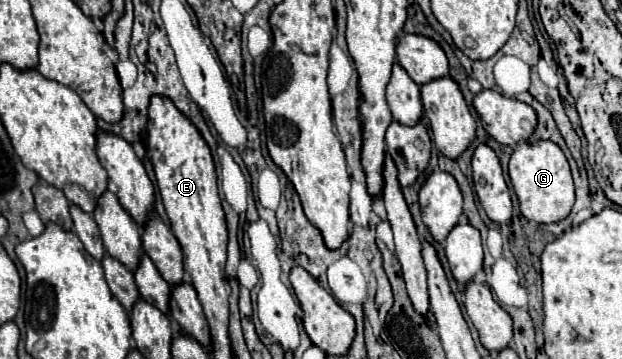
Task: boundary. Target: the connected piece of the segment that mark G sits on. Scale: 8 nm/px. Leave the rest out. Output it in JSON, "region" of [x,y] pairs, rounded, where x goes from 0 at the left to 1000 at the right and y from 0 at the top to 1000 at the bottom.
{"region":[[[868,390],[830,401],[820,435],[817,485],[836,563],[836,591],[846,613],[859,613],[865,624],[887,624],[907,613],[916,596],[923,574],[923,507],[913,446],[891,396]]]}

